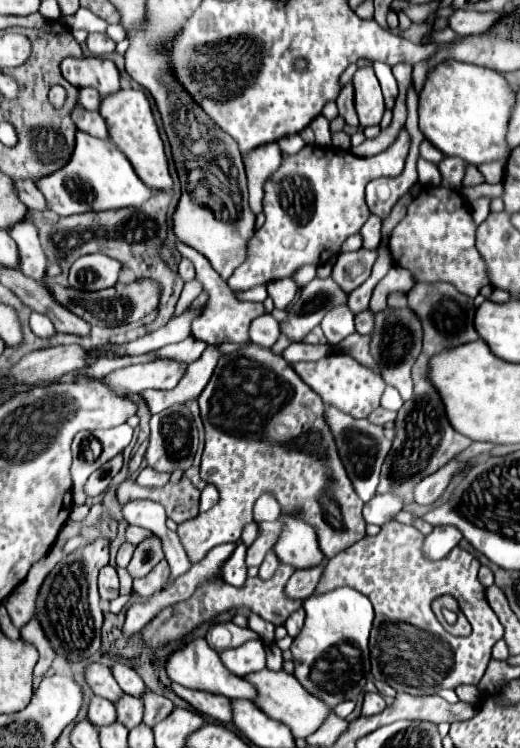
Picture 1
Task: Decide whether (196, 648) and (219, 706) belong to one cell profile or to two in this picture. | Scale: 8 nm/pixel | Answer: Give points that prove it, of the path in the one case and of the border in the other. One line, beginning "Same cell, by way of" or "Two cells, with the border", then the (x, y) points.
Two cells, with the border (172, 682), (189, 689), (224, 695), (232, 700)

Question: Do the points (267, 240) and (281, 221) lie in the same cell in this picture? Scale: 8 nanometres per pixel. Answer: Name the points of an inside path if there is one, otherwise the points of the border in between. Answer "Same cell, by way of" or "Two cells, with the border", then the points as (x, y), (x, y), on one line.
Same cell, by way of (288, 225)

